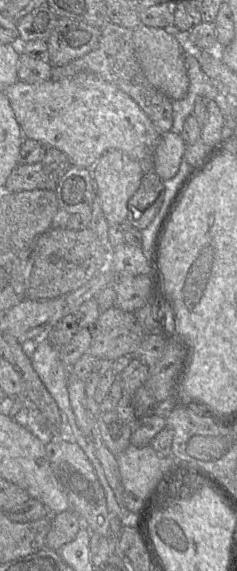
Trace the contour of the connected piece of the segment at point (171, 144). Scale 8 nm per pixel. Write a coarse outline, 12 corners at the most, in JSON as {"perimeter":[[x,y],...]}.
{"perimeter":[[172,131],[161,134],[153,171],[165,181],[179,170],[186,144]]}

